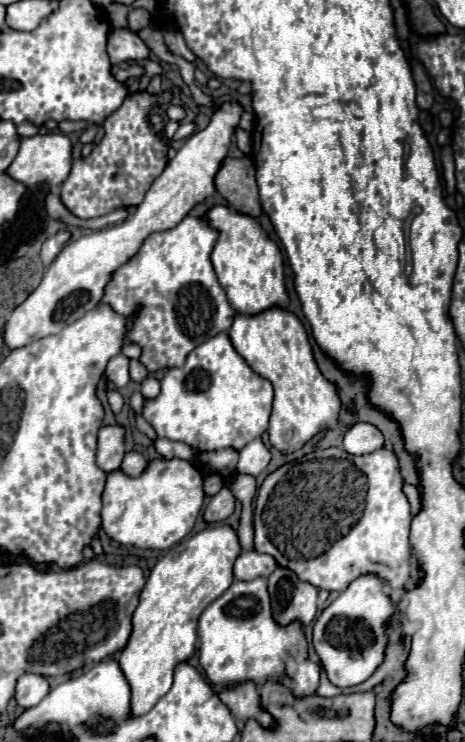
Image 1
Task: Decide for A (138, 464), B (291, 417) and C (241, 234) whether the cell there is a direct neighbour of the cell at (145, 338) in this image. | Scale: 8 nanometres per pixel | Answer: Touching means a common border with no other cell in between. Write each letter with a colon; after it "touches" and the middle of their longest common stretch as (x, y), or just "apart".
A: apart
B: touches (232, 322)
C: touches (213, 266)

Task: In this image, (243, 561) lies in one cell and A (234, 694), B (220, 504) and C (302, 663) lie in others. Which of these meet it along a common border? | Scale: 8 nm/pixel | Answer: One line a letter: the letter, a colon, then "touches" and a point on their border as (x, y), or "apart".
A: apart
B: apart
C: touches (251, 579)

